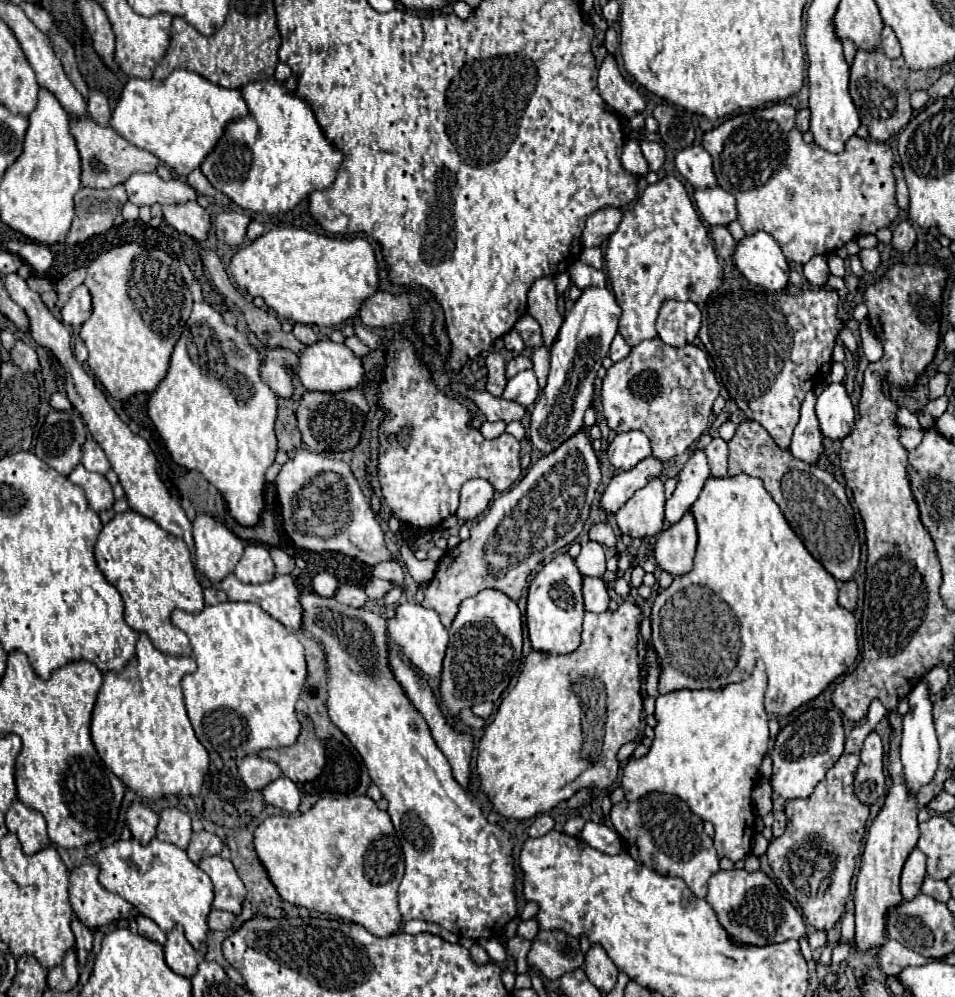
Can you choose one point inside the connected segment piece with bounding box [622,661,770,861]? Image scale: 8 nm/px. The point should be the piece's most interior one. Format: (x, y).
(709, 743)

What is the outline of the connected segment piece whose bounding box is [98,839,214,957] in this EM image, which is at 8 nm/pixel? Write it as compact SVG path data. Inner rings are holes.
M136 839L118 841L98 853L98 865L100 883L108 891L124 897L166 933L170 933L174 925L182 925L194 949L202 957L206 955L206 937L212 933L208 927L208 913L214 901L214 887L210 877L188 859L184 849L158 839L152 839L148 845Z

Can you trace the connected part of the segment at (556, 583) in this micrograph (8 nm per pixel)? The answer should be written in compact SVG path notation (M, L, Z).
M568 553L548 561L530 583L528 589L528 633L532 647L542 653L572 653L580 645L584 617L582 573Z

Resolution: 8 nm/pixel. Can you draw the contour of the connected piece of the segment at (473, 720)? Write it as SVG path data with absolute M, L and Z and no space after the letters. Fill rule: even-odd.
M465 708L460 714L463 722L473 729L482 729L485 727L486 721L472 713L471 708Z

